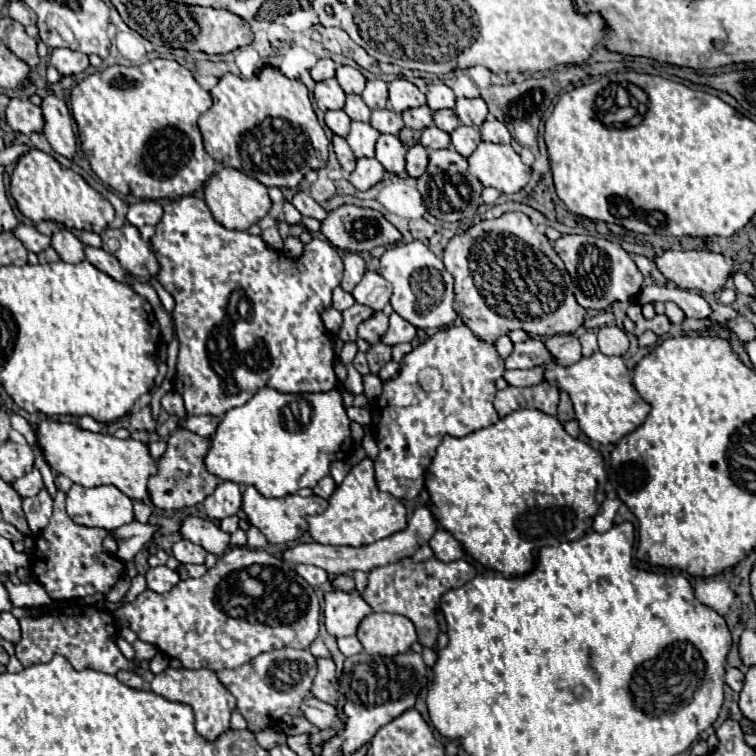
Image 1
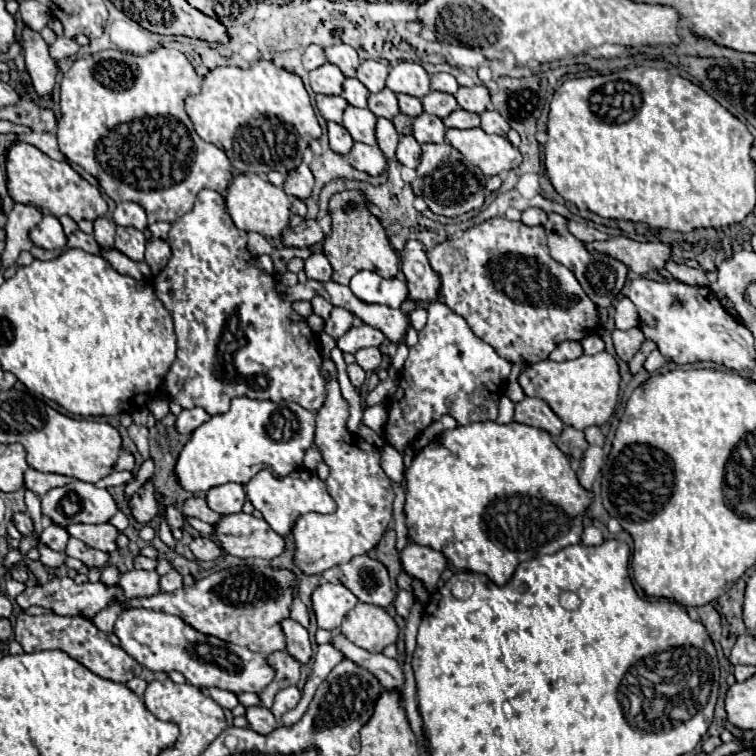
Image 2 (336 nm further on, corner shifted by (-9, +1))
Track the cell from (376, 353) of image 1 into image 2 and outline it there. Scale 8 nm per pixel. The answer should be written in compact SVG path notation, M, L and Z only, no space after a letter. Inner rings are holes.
M376 347L360 349L360 351L354 353L354 357L356 357L356 363L358 363L364 371L368 371L368 373L378 371L380 365L382 365L382 353L380 353L380 349L376 349Z

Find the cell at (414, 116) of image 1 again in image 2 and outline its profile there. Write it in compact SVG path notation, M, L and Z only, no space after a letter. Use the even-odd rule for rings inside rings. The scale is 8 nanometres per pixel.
M400 93L400 95L398 95L398 105L400 105L400 111L406 113L408 117L418 117L418 115L424 113L420 99L410 97L410 95L402 95L402 93Z

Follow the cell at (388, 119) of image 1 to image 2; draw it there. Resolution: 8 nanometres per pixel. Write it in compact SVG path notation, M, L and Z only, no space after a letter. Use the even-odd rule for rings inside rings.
M382 89L380 93L374 93L368 97L368 109L376 115L376 117L384 117L384 119L394 119L400 109L398 109L398 99L390 89Z

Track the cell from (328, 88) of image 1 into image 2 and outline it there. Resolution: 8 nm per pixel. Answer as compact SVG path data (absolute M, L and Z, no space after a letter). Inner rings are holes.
M326 63L326 65L310 71L312 91L322 93L322 95L340 95L344 79L346 77L342 75L342 71L332 63Z

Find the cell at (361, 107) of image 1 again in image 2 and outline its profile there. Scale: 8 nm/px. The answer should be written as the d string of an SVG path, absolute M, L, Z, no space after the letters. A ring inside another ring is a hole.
M346 79L344 87L342 87L342 97L354 105L354 107L366 107L366 97L368 97L368 89L358 81L358 79Z

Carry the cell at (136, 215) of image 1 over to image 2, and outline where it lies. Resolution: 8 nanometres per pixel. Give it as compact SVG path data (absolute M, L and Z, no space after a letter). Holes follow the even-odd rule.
M130 201L118 203L112 219L116 225L122 225L122 227L136 227L140 231L146 229L146 213L138 203L130 203Z

